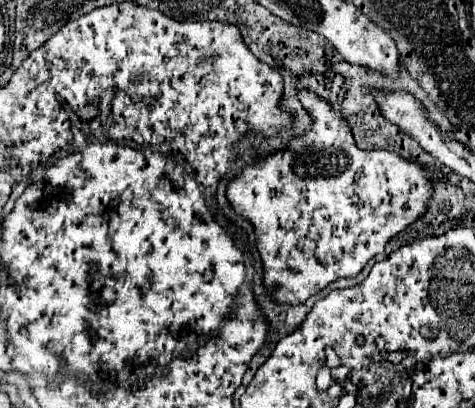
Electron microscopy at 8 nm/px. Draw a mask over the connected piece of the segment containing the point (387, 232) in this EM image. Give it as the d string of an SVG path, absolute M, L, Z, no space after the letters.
M299 90L297 94L299 102L303 104L303 108L309 112L311 120L313 120L313 128L305 134L295 134L289 138L287 146L275 154L269 154L267 158L259 158L257 162L245 166L227 186L227 202L231 204L231 208L235 210L237 216L245 218L247 222L253 224L253 230L255 230L255 246L259 250L259 256L261 256L261 262L263 262L263 286L265 290L271 294L271 298L277 302L277 304L305 304L307 298L315 296L321 288L325 288L329 282L337 280L337 278L347 278L347 276L357 276L365 264L375 256L375 254L383 254L385 250L385 244L397 236L399 232L403 232L409 224L413 224L415 220L419 220L427 208L429 208L429 202L431 202L431 194L433 194L433 180L431 180L431 174L427 172L427 168L423 168L421 164L413 162L413 160L407 160L407 158L401 158L399 154L395 152L387 152L387 150L361 150L355 146L355 138L353 138L353 132L347 124L347 120L333 108L329 108L331 104L323 102L323 98L319 98L317 94L309 92L309 90Z

